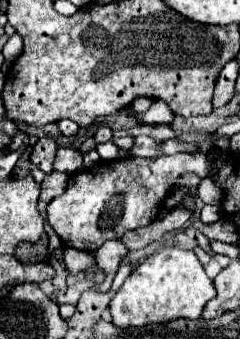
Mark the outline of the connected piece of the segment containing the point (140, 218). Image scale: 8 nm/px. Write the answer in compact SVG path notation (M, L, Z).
M201 152L199 154L173 154L173 156L161 154L159 158L129 156L129 158L119 158L119 160L99 160L91 168L85 168L85 170L69 176L67 190L61 196L53 198L47 206L47 220L53 226L53 230L59 234L59 238L65 246L93 252L103 242L121 238L125 230L133 230L133 228L141 228L141 226L151 224L157 218L157 212L161 210L165 198L173 192L177 178L187 174L187 172L195 172L201 178L207 178L209 176L207 154L201 154Z

